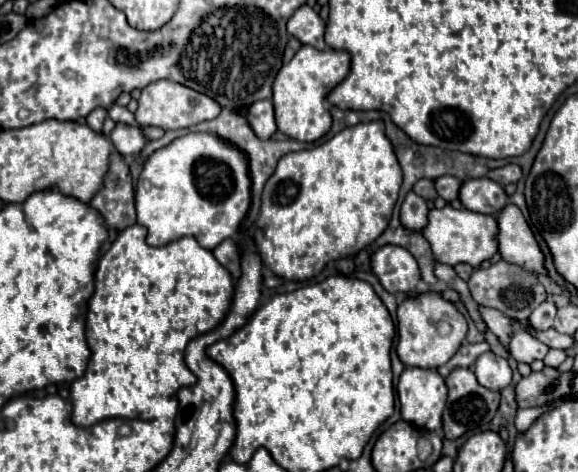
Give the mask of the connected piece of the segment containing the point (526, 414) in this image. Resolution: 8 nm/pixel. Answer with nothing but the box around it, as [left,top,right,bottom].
[515,403,549,431]

